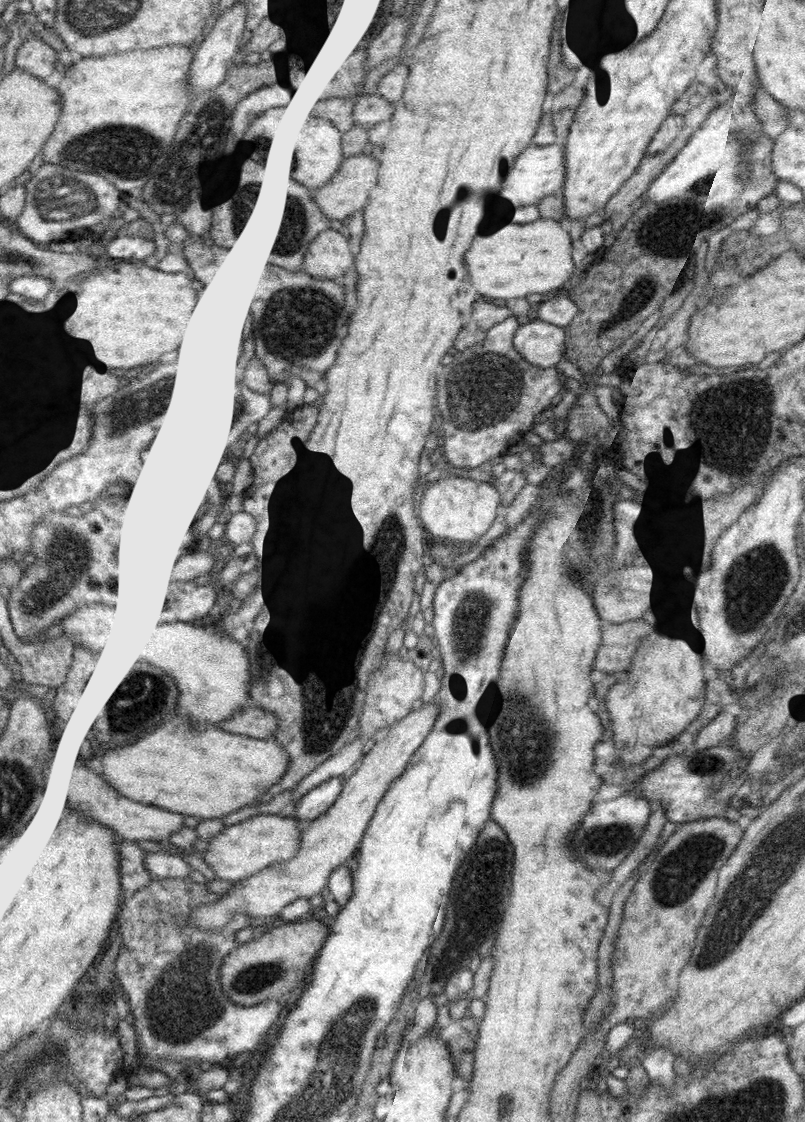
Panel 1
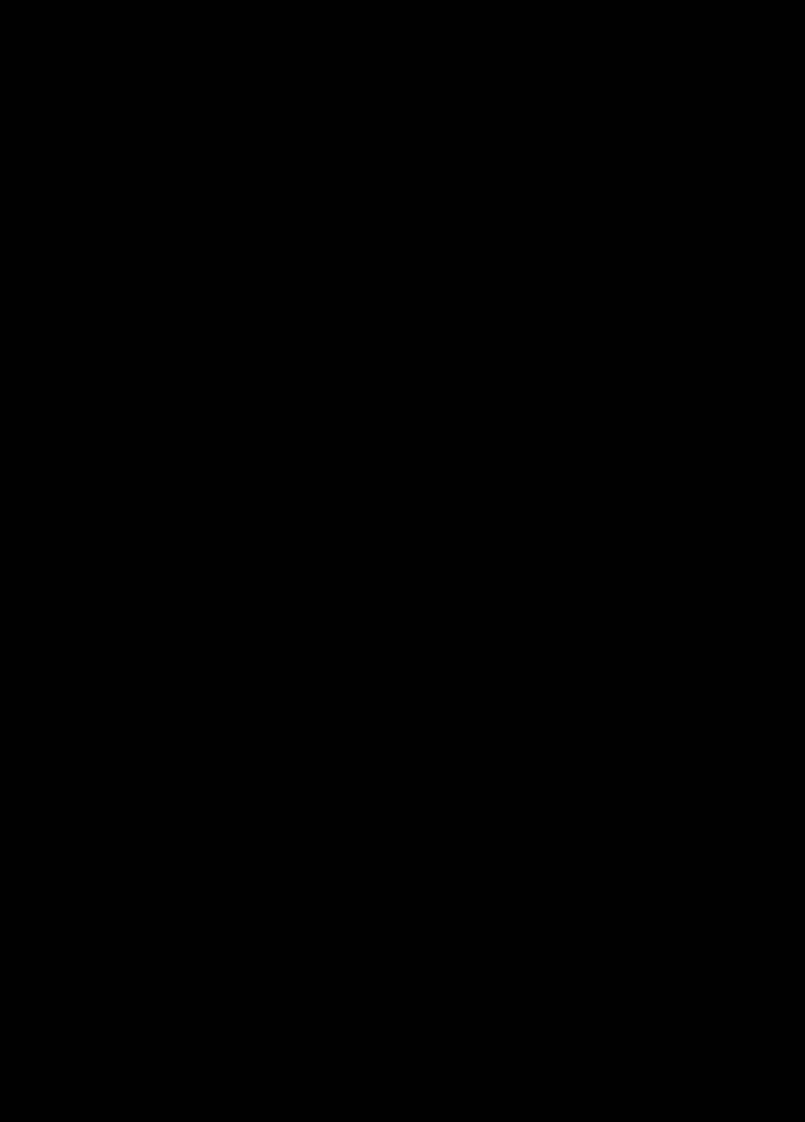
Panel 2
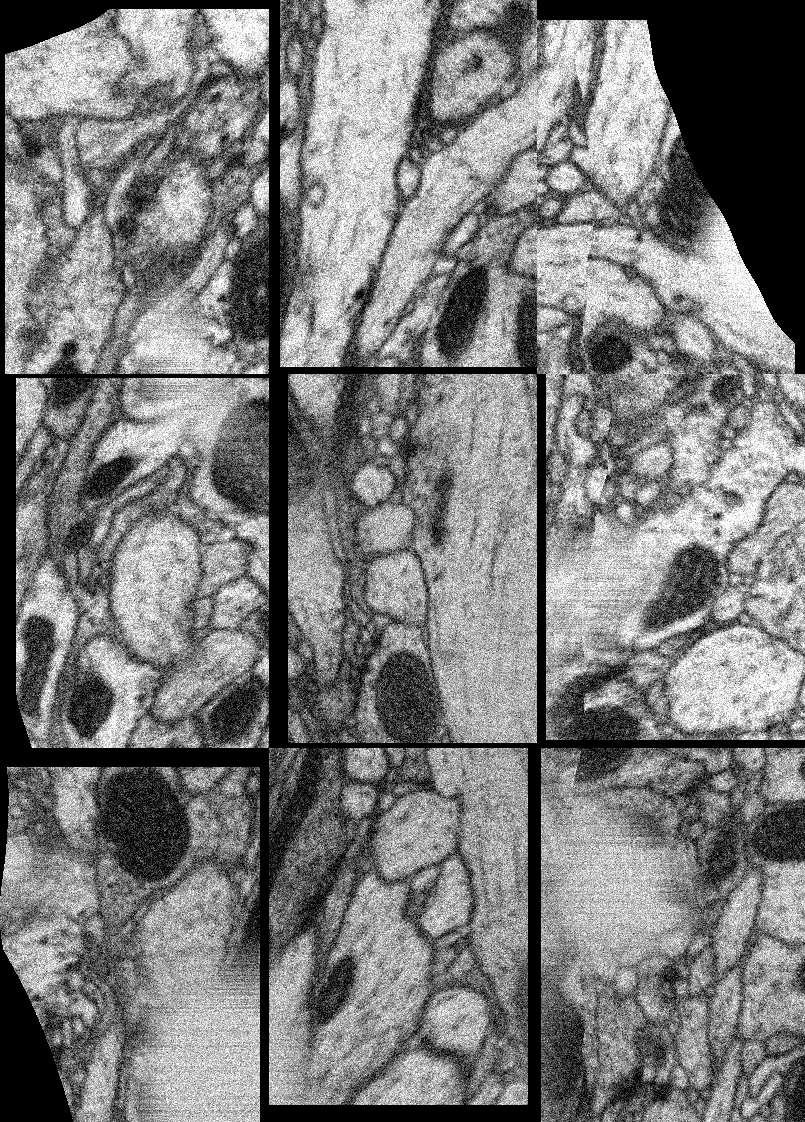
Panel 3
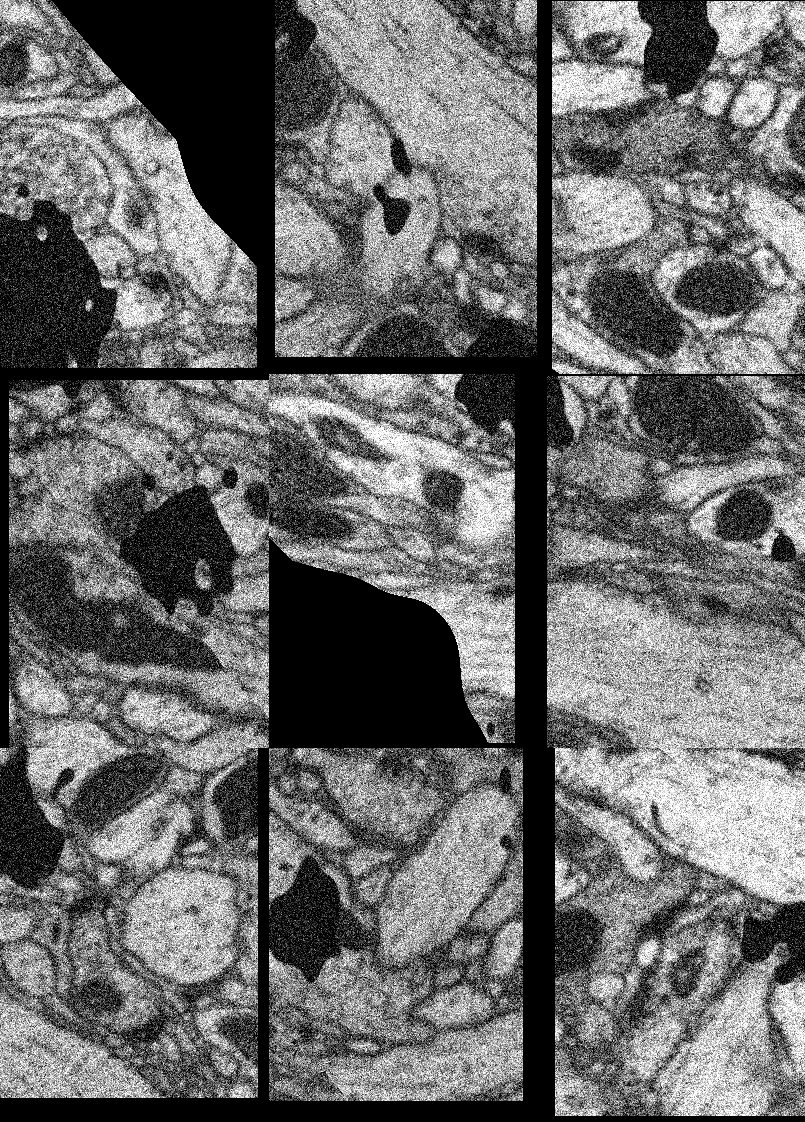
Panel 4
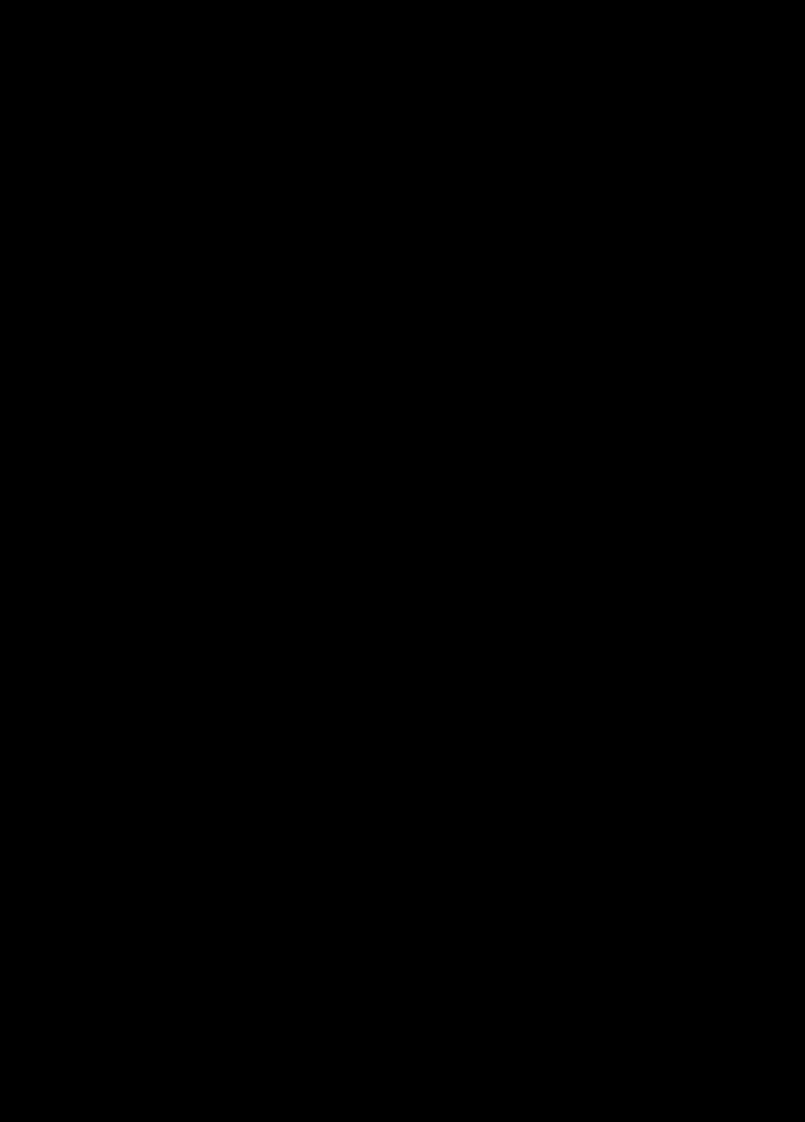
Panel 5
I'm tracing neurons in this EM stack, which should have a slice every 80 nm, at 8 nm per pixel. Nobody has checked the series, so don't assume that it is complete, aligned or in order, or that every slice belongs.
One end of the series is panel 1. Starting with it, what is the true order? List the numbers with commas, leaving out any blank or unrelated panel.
1, 3, 4

